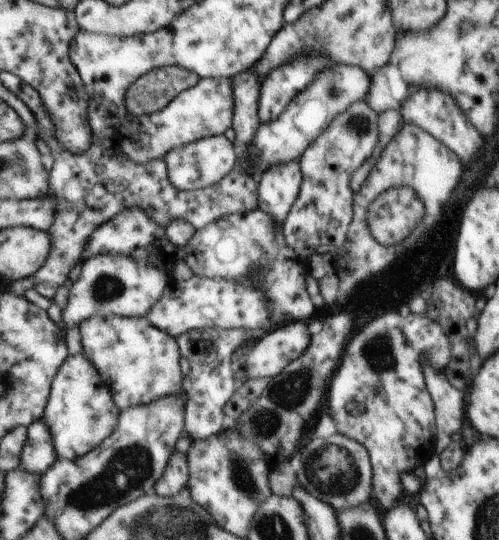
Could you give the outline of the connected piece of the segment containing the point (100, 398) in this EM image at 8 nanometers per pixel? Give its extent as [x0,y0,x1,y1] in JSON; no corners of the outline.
[42,354,120,460]

